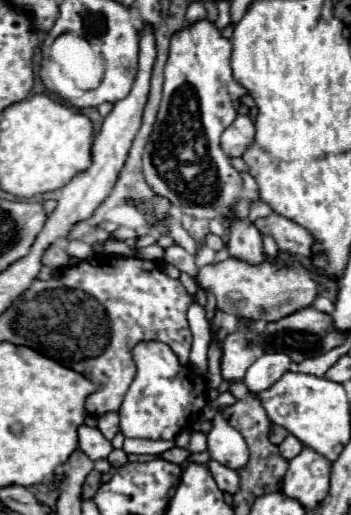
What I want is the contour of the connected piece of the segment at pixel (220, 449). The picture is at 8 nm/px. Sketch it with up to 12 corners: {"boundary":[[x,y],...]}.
{"boundary":[[214,416],[206,450],[232,470],[246,466],[246,442]]}

